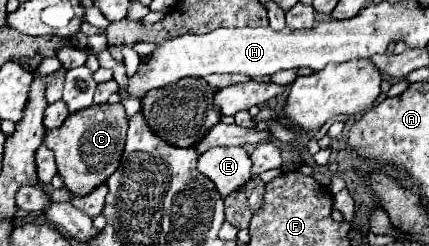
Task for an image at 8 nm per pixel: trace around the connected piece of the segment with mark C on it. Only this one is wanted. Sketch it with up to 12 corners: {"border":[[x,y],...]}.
{"border":[[108,102],[46,130],[58,174],[90,194],[120,164],[128,122]]}

